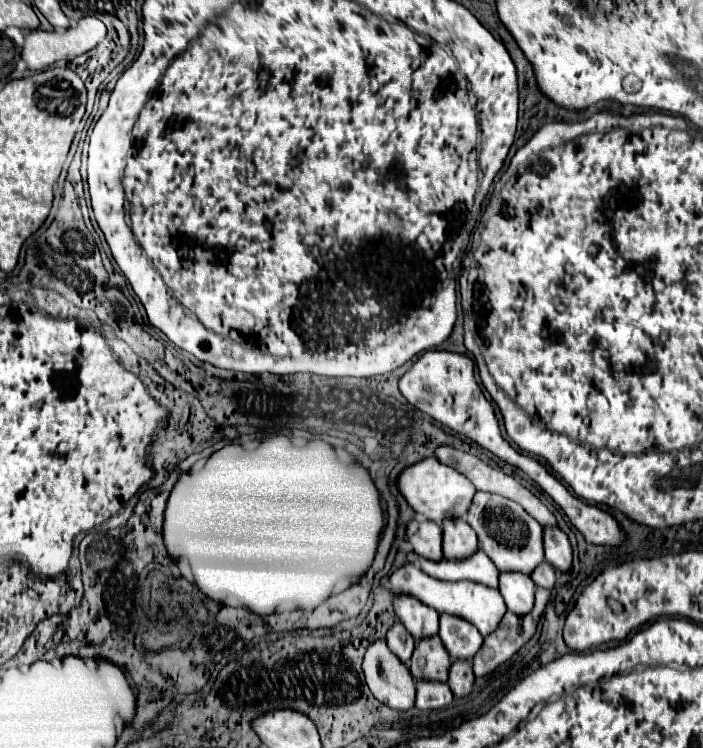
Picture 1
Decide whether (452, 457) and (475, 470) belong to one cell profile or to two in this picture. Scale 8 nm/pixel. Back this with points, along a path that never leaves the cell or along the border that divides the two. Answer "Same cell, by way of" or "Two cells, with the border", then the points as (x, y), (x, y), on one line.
Same cell, by way of (466, 465)

